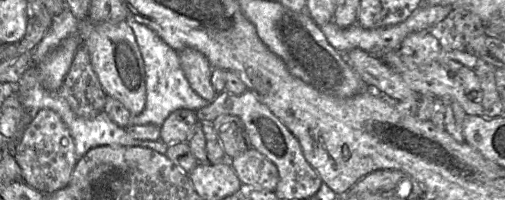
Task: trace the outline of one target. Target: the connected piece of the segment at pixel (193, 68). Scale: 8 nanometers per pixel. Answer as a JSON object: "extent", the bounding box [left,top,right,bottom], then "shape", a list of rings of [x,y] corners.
{"extent":[178,48,218,102],"shape":[[[186,48],[178,52],[178,57],[190,87],[203,99],[212,102],[218,94],[211,84],[213,68],[205,55],[196,49]]]}

